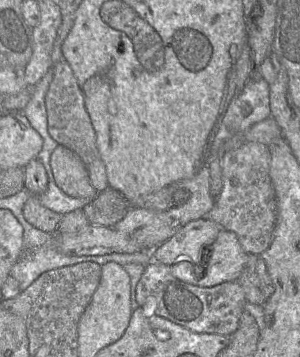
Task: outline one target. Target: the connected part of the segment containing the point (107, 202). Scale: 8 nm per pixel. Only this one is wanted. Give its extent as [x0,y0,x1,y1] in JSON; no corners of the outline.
[82,187,130,227]

